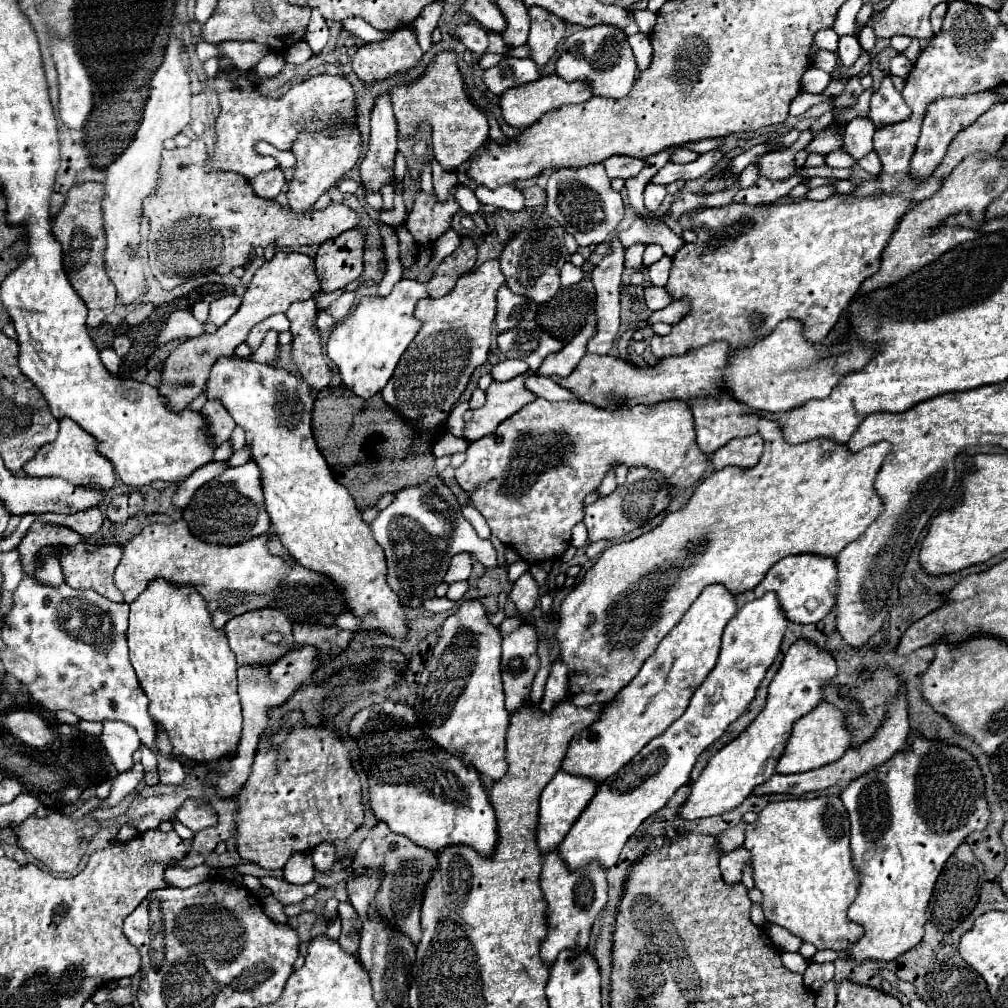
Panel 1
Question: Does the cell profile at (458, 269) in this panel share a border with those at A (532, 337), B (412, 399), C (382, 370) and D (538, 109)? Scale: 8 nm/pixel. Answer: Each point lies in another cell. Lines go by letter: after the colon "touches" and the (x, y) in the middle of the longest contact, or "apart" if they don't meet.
A: apart
B: touches (453, 286)
C: touches (426, 288)
D: apart

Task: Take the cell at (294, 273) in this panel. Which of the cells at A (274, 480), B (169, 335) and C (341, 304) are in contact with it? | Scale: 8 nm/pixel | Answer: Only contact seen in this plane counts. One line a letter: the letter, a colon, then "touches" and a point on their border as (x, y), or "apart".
A: touches (210, 369)
B: touches (196, 336)
C: apart

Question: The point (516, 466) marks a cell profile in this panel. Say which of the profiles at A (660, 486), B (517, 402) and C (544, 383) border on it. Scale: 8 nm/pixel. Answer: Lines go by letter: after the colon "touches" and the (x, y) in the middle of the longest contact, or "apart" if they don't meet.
A: touches (666, 480)
B: touches (504, 421)
C: touches (557, 401)

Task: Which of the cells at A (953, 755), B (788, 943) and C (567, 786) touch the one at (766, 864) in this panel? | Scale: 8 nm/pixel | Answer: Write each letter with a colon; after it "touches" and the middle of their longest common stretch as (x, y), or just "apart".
A: touches (857, 871)
B: touches (787, 930)
C: apart

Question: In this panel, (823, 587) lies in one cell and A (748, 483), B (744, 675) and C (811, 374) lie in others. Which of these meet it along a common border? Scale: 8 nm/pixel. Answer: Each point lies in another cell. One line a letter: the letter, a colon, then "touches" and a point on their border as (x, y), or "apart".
A: touches (787, 556)
B: touches (779, 603)
C: apart

